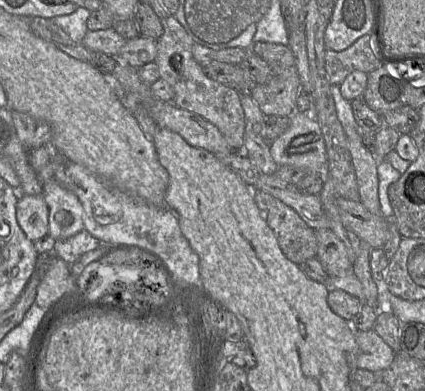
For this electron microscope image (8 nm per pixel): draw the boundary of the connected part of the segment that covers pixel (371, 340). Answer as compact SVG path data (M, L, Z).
M355 330L359 347L357 367L380 375L394 360L396 352L373 330Z

